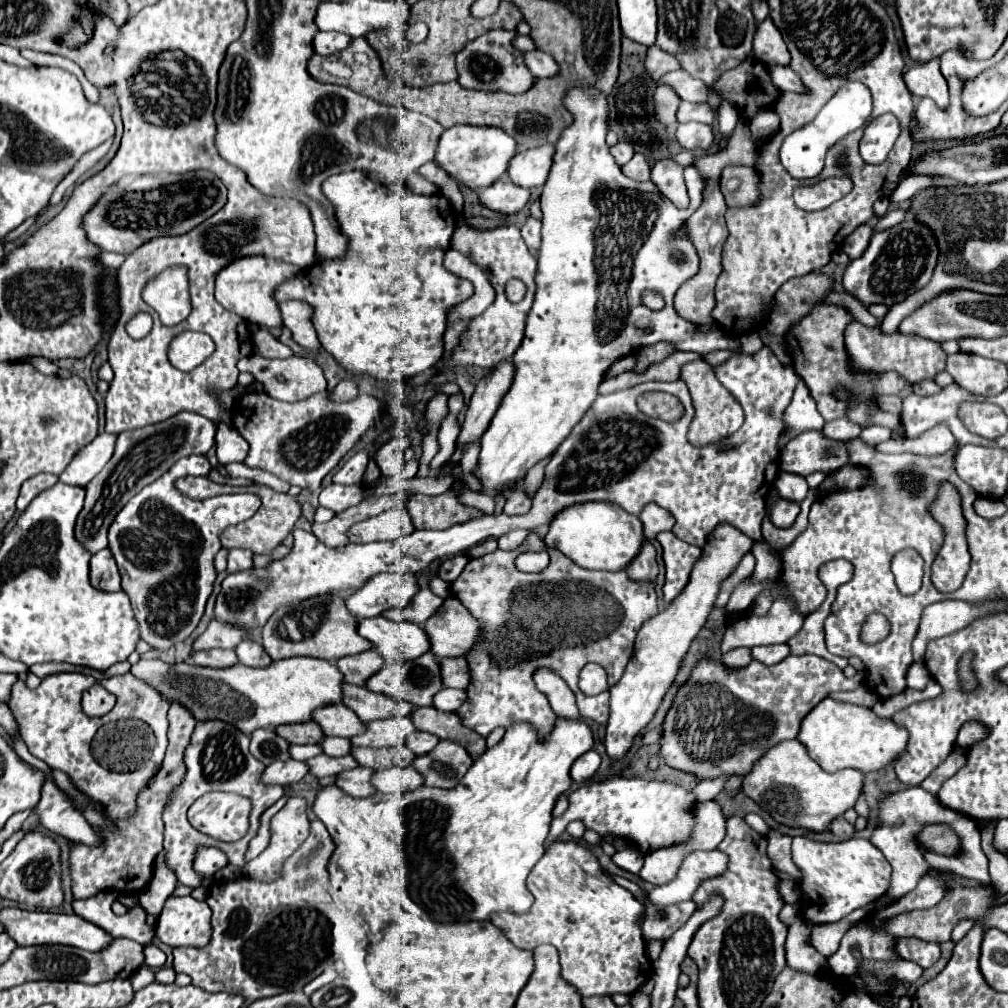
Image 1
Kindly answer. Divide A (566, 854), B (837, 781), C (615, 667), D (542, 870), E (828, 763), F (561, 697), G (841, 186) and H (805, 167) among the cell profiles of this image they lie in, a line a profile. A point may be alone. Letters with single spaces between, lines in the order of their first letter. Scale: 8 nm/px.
A D
B
C
E
F
G
H

